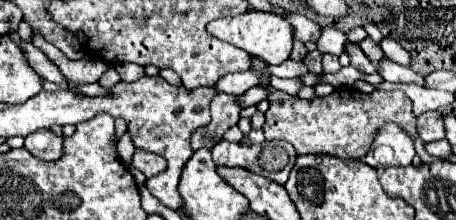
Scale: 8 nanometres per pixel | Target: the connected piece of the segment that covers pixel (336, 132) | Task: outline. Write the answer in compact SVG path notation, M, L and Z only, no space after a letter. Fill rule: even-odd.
M253 57L251 59L251 71L259 71L259 87L267 91L269 109L265 113L265 139L283 139L289 141L297 155L309 155L309 153L321 153L321 155L335 155L339 159L363 159L367 155L367 149L371 147L375 133L379 127L387 123L395 123L403 127L403 131L415 139L417 133L417 117L411 111L411 101L401 91L381 91L375 89L373 93L359 93L357 99L353 95L345 95L343 91L333 91L327 97L317 97L313 101L305 101L301 97L291 97L279 89L273 89L269 85L269 65Z

